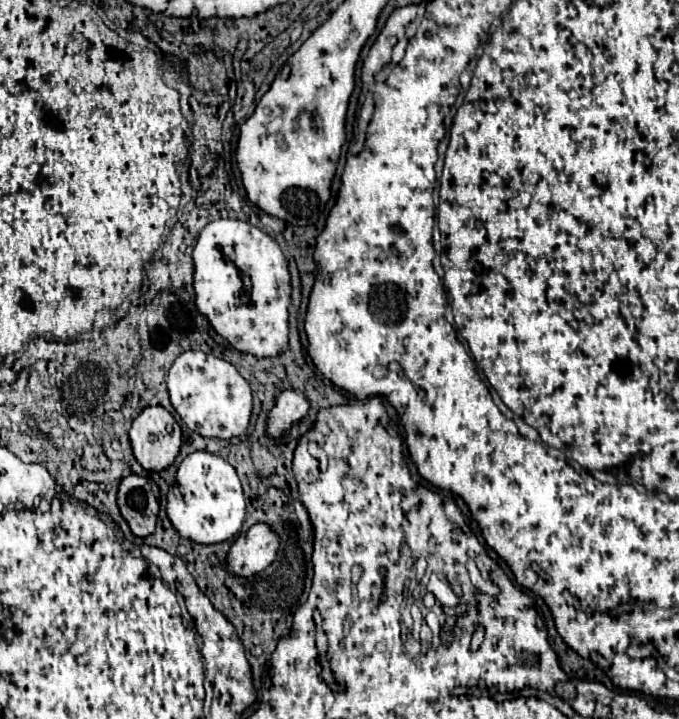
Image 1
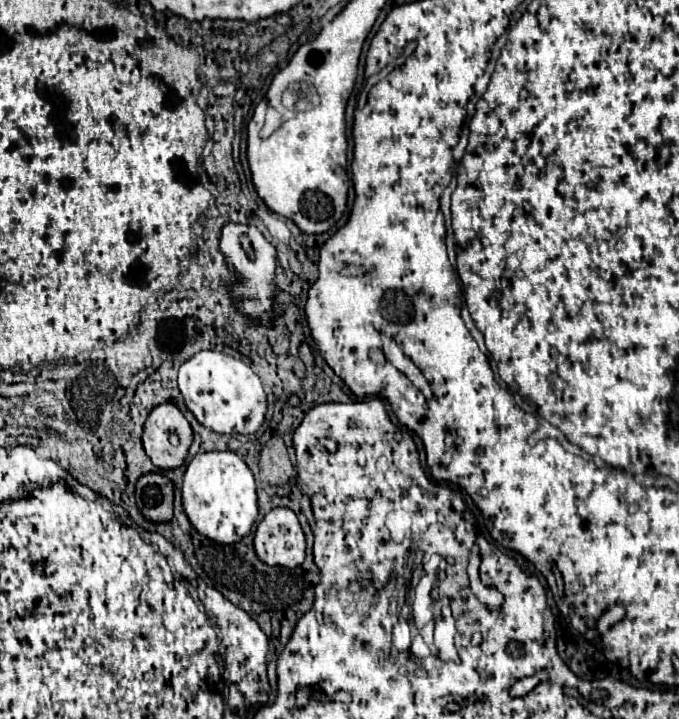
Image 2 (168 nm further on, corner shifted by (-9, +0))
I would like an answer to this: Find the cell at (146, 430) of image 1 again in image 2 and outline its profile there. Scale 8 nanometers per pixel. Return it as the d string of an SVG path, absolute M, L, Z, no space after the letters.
M173 403L157 405L143 425L145 453L159 469L183 465L191 441L191 425Z

